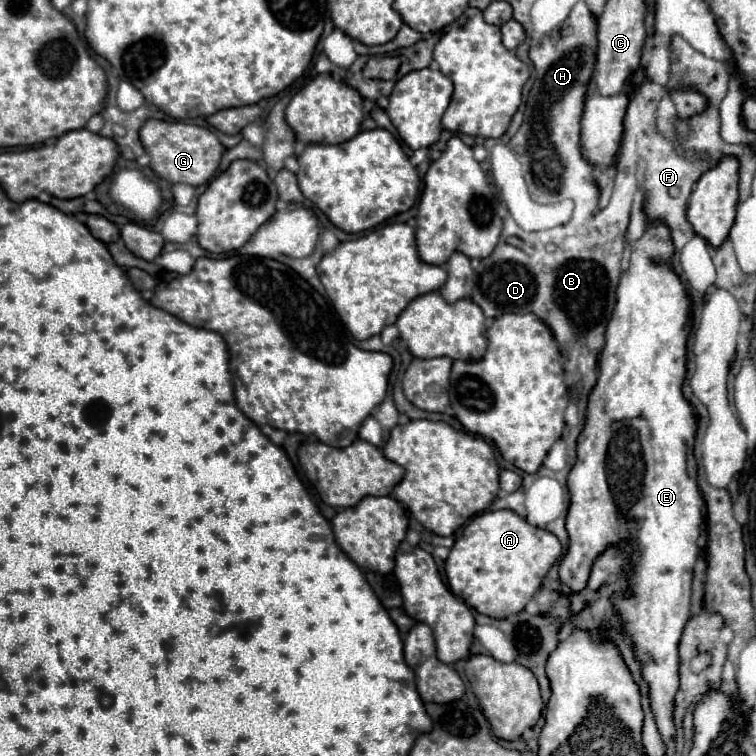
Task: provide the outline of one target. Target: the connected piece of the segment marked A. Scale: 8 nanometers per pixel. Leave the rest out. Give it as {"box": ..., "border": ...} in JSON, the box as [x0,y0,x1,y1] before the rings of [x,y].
{"box":[444,510,560,618],"border":[[[490,510],[474,516],[464,526],[444,570],[450,590],[468,606],[492,618],[508,618],[524,610],[560,554],[560,540],[552,532],[530,526],[512,510]]]}

